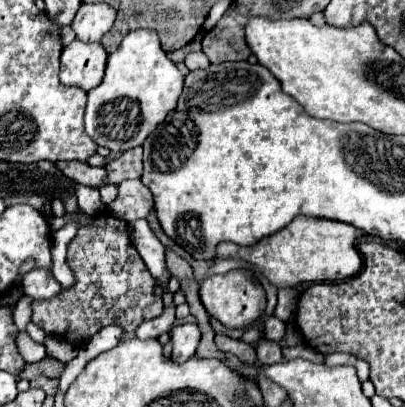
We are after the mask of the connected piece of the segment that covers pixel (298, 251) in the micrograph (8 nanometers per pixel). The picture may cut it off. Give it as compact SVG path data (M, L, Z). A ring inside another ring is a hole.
M296 217L288 227L272 233L270 237L260 239L252 247L240 247L236 243L220 243L216 259L244 259L256 265L264 277L276 287L294 287L298 283L336 283L348 277L354 277L362 267L362 257L356 249L358 239L364 233L348 223L328 221L328 219L312 219L312 217Z

